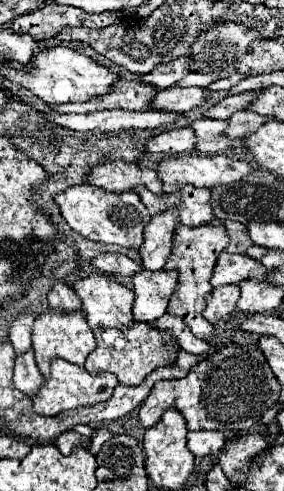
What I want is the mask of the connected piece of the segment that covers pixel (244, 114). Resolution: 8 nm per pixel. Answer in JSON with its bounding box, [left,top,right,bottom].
[225,110,267,138]

